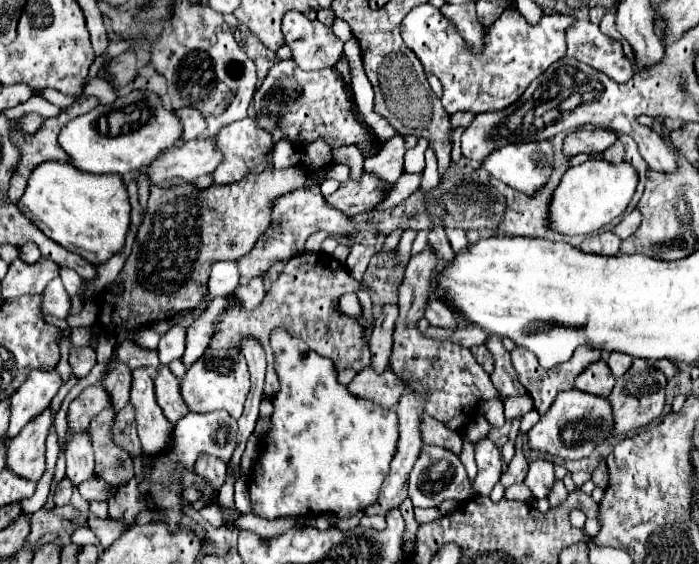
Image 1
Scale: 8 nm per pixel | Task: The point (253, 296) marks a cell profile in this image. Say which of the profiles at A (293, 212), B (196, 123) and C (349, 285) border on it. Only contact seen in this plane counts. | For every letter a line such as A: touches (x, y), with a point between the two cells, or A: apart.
A: touches (251, 278)
B: apart
C: touches (261, 302)

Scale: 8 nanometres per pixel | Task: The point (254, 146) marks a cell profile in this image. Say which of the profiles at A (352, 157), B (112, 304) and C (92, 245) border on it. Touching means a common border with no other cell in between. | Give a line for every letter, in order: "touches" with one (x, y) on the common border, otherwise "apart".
A: apart
B: touches (244, 177)
C: apart

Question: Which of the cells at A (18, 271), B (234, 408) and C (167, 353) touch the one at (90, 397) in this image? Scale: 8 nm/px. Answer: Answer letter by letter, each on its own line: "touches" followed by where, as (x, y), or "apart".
A: apart
B: apart
C: apart

